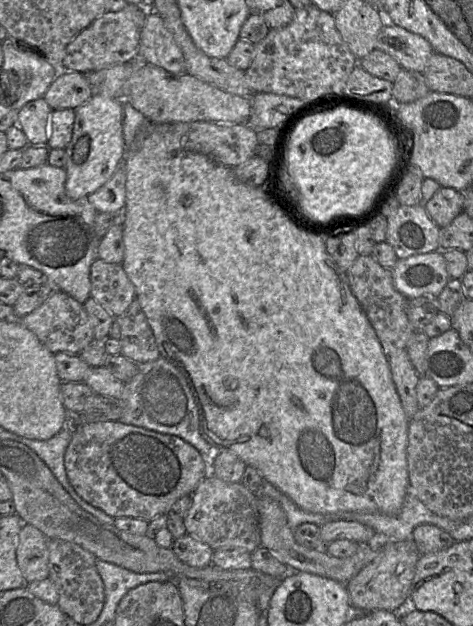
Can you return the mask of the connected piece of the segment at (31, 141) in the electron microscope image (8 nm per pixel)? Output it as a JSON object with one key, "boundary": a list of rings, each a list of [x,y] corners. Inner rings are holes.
{"boundary":[[[43,97],[26,103],[16,112],[16,123],[24,132],[29,145],[47,144],[51,112]]]}

